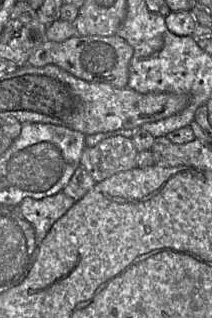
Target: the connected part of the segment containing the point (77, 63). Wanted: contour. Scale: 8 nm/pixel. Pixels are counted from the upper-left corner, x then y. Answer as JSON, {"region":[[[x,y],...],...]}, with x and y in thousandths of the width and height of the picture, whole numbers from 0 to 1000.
{"region":[[[354,110],[297,132],[212,129],[132,186],[132,204],[208,211],[250,201],[358,245],[410,258],[486,258],[547,277],[590,277],[604,261],[608,201],[627,151],[580,119],[533,113]]]}

